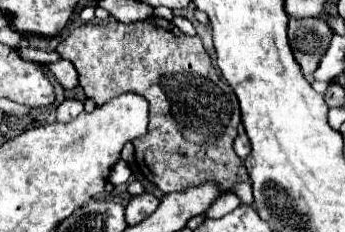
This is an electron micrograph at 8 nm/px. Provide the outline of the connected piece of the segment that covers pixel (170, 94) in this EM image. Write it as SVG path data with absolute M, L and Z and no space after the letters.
M147 18L147 20L139 20L139 22L131 22L131 24L123 24L123 22L117 22L117 20L107 20L103 24L83 24L79 28L73 28L71 34L59 42L57 46L57 52L73 62L73 66L77 68L79 72L79 84L81 88L85 90L85 96L95 100L97 106L103 106L107 100L113 100L115 96L121 96L125 92L135 92L139 96L143 96L147 102L149 102L149 130L145 136L141 136L132 141L135 148L135 162L139 166L139 170L145 174L147 180L151 180L163 194L169 194L169 192L185 192L187 188L193 188L195 184L205 184L207 180L215 180L215 184L219 184L219 188L223 188L223 194L229 194L233 192L233 186L235 184L241 184L241 182L249 182L249 174L247 174L247 168L243 164L243 160L233 152L233 140L237 138L237 126L241 124L241 112L239 112L239 102L237 102L237 96L235 92L231 92L229 86L225 86L223 78L221 78L221 72L213 66L209 54L205 52L203 44L201 44L201 38L199 36L187 36L183 32L179 32L173 24L167 24L167 30L157 26L155 20Z

